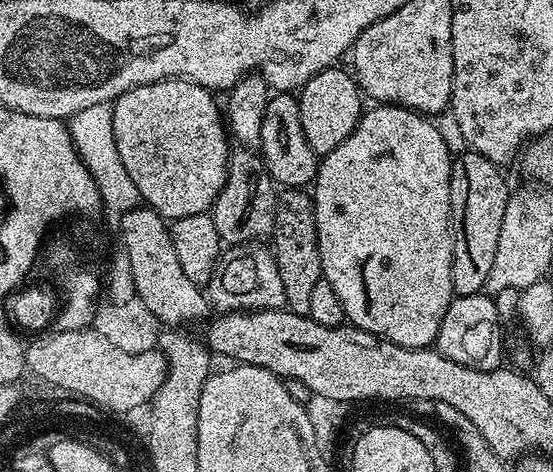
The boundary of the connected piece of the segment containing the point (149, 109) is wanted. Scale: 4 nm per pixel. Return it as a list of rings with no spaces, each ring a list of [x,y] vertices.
[[[167,79],[130,89],[124,95],[120,95],[117,101],[113,102],[116,147],[120,151],[120,159],[124,163],[124,171],[128,171],[128,175],[132,175],[132,183],[136,183],[139,198],[149,208],[155,209],[161,217],[173,219],[183,217],[184,215],[196,215],[197,213],[207,212],[213,206],[214,200],[218,198],[220,190],[224,187],[224,183],[226,182],[226,168],[230,162],[232,145],[226,142],[226,139],[228,140],[228,129],[224,124],[224,113],[221,108],[218,110],[218,105],[214,102],[214,97],[215,94],[211,90],[205,89],[203,85],[197,85],[191,81],[181,79]]]

